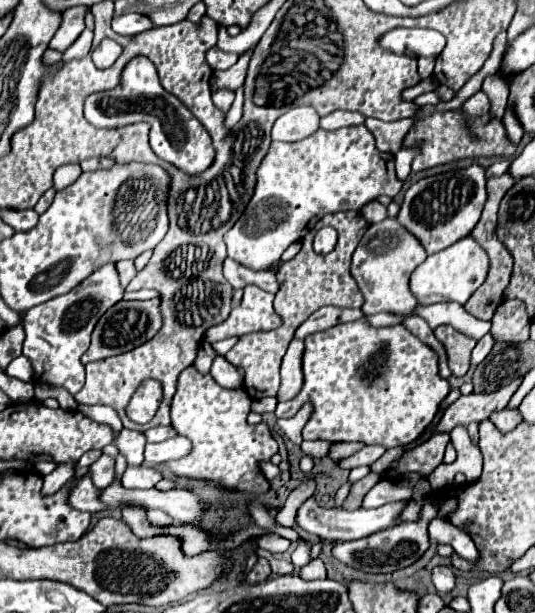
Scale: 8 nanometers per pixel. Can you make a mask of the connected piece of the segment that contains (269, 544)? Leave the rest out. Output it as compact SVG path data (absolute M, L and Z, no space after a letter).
M265 534L259 538L259 548L269 548L271 554L275 552L285 552L289 548L289 540L283 538L283 536L277 536L277 534Z

